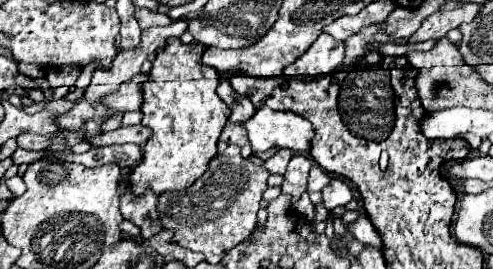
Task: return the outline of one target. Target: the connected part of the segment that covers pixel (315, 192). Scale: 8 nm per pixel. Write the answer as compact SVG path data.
M315 163L315 165L311 167L309 185L307 185L307 193L309 193L309 199L311 199L313 205L317 205L317 203L321 201L321 189L323 189L323 185L327 185L327 181L331 181L329 175Z

